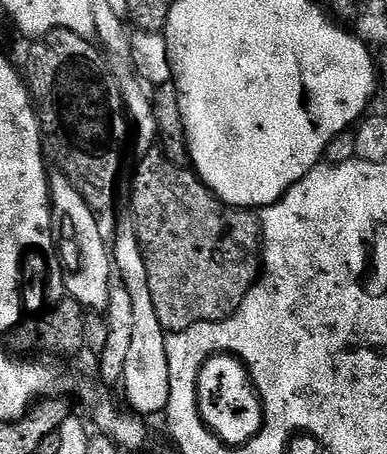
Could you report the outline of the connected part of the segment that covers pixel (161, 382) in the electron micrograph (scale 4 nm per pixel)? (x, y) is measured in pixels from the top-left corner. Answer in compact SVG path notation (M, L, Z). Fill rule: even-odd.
M133 228L126 230L112 241L112 265L120 276L121 284L126 286L126 292L130 294L130 306L134 323L130 331L132 347L130 356L134 369L127 372L124 377L126 385L126 401L131 405L129 408L135 414L147 415L146 413L161 414L168 403L168 391L170 390L170 372L168 371L168 359L166 358L166 339L162 324L156 319L156 311L152 307L152 295L148 291L148 271L144 267L142 252L138 246L138 240Z

